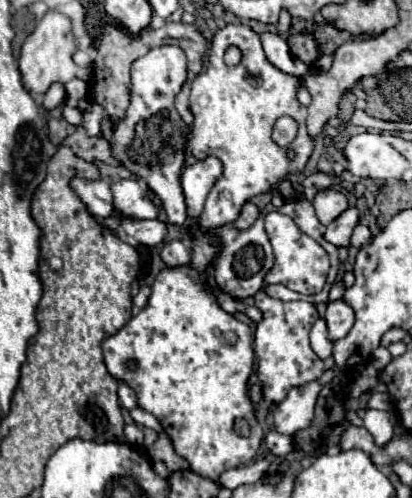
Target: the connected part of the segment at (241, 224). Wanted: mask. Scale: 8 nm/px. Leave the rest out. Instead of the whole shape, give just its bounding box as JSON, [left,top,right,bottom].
[235,202,257,230]

